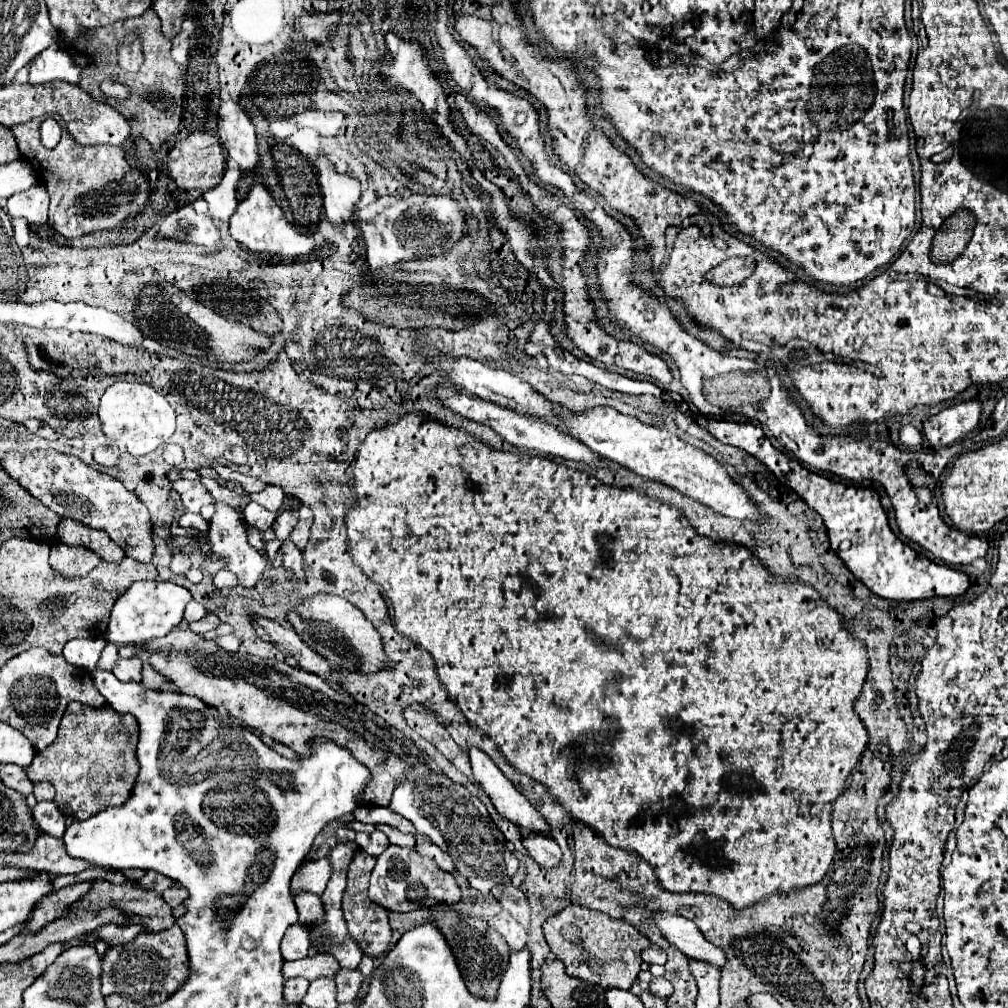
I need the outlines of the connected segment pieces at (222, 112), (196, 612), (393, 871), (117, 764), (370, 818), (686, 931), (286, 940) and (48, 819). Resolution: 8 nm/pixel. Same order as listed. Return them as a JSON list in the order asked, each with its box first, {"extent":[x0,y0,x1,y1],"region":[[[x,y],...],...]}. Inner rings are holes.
[{"extent":[217,101,259,173],"region":[[[223,101],[217,113],[219,113],[217,133],[221,137],[221,145],[227,149],[227,155],[233,161],[237,161],[245,173],[255,171],[259,163],[259,153],[253,123],[233,101]]]},{"extent":[183,601,207,623],"region":[[[191,601],[191,603],[185,607],[183,621],[187,621],[187,623],[193,623],[193,621],[199,621],[201,617],[205,617],[205,615],[207,615],[207,609],[205,609],[201,603],[197,603],[197,601]]]},{"extent":[369,845,461,913],"region":[[[389,845],[379,857],[371,873],[369,899],[395,913],[409,913],[423,907],[453,905],[461,899],[461,889],[457,887],[451,873],[437,867],[433,859],[421,857],[415,847]]]},{"extent":[27,703,139,819],"region":[[[69,703],[57,739],[43,751],[37,751],[27,775],[31,781],[49,781],[55,787],[55,803],[69,805],[77,819],[89,819],[103,807],[127,801],[139,763],[135,757],[137,723],[133,715],[113,711],[109,705],[89,707]]]},{"extent":[355,807,415,833],"region":[[[359,807],[355,813],[357,813],[357,821],[361,821],[361,823],[371,823],[371,825],[387,823],[391,827],[397,827],[399,831],[415,833],[413,825],[407,819],[403,819],[401,815],[397,815],[397,813],[393,813],[393,811],[385,809],[385,807],[363,807],[363,809]]]},{"extent":[651,911,725,967],"region":[[[653,911],[651,921],[659,927],[661,935],[675,945],[679,951],[683,951],[691,959],[701,959],[705,963],[713,963],[721,967],[725,963],[725,955],[719,947],[709,943],[703,933],[685,917]]]},{"extent":[281,923,309,961],"region":[[[295,923],[293,927],[289,927],[289,931],[285,931],[285,937],[281,941],[281,955],[283,961],[295,961],[295,959],[303,959],[309,953],[309,931],[305,929],[305,925]]]},{"extent":[31,801,65,837],"region":[[[39,801],[31,813],[41,833],[47,833],[51,837],[63,837],[65,817],[61,815],[61,811],[53,801]]]}]

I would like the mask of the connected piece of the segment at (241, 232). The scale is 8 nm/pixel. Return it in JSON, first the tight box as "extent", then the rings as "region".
{"extent":[229,183,315,259],"region":[[[261,183],[253,185],[247,193],[247,199],[237,205],[237,209],[229,221],[229,233],[237,243],[241,243],[241,247],[247,247],[247,251],[251,251],[251,253],[257,253],[257,255],[267,253],[267,255],[277,255],[277,257],[285,257],[285,259],[309,253],[315,245],[313,237],[295,231],[287,223],[283,211],[273,201],[267,187]]]}

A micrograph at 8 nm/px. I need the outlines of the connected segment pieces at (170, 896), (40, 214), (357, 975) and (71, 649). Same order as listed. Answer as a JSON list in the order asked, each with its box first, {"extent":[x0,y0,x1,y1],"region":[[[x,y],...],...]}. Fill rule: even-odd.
[{"extent":[163,883,187,907],"region":[[[171,883],[171,887],[169,889],[165,889],[165,893],[163,893],[163,897],[165,897],[165,901],[171,905],[171,907],[177,907],[181,901],[185,901],[187,899],[187,891],[185,891],[185,887],[181,887],[179,883]]]},{"extent":[7,187,49,225],"region":[[[31,187],[29,191],[21,191],[7,199],[7,213],[11,217],[21,217],[29,225],[47,225],[47,207],[49,207],[49,195],[45,187]]]},{"extent":[335,969,363,1003],"region":[[[341,969],[335,981],[337,981],[337,1001],[345,1003],[345,1001],[355,999],[355,995],[359,993],[363,975],[357,969]]]},{"extent":[62,637,105,671],"region":[[[101,637],[71,639],[63,647],[62,655],[71,665],[85,667],[87,671],[93,671],[97,667],[103,647],[105,647],[105,639],[101,639]]]}]

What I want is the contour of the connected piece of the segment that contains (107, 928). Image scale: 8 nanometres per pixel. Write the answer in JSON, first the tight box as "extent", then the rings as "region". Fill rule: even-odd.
{"extent":[99,925,141,947],"region":[[[103,925],[99,929],[99,939],[103,939],[109,947],[129,943],[137,933],[141,933],[141,927],[137,925]]]}

